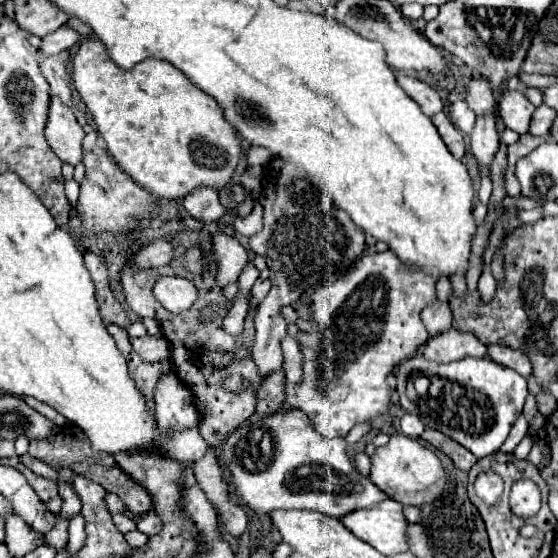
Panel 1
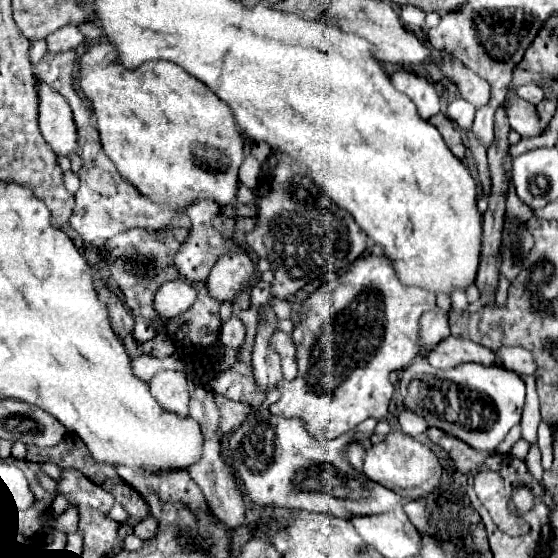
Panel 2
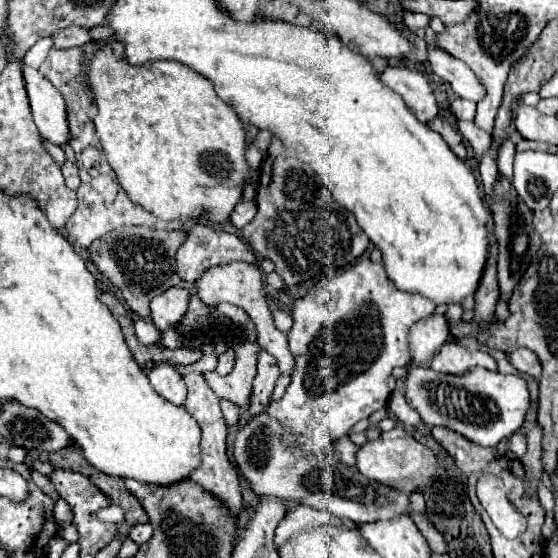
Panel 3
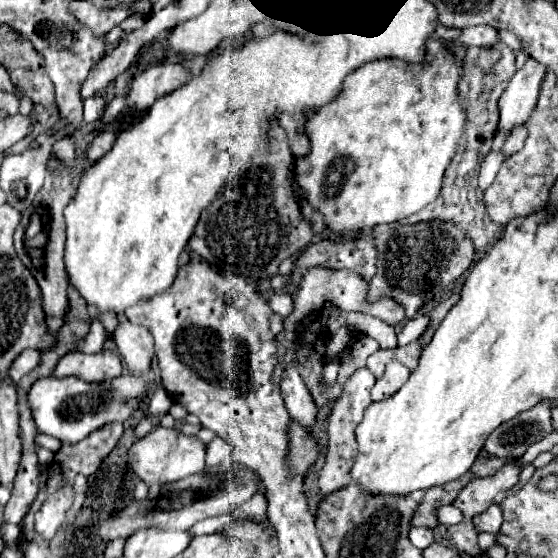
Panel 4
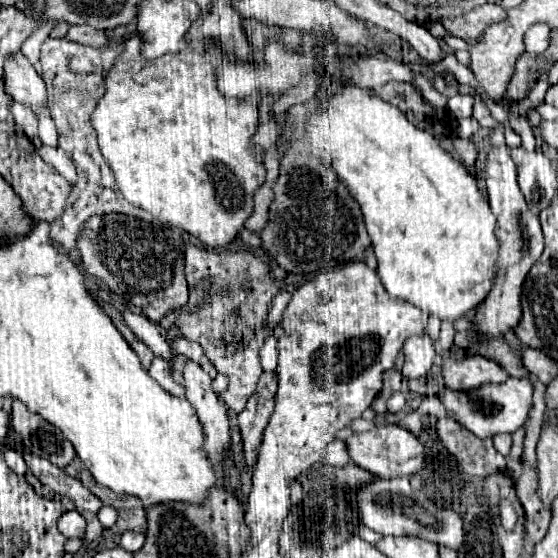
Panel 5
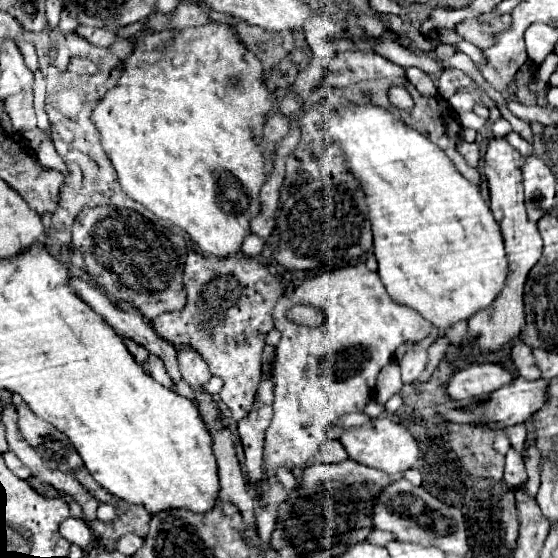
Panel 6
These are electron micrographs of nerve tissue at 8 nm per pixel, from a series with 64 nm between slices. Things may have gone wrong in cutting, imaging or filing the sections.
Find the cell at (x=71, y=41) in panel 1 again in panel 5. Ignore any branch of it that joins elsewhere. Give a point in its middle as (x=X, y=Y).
(x=88, y=36)

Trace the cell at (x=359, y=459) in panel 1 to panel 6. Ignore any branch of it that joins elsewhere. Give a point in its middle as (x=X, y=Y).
(x=333, y=452)

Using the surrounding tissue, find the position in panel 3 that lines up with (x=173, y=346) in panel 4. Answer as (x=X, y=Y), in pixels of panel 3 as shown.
(x=384, y=346)

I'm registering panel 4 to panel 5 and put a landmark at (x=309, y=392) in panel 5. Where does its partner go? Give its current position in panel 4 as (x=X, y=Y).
(x=248, y=392)

